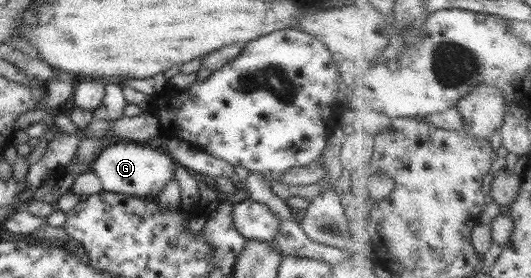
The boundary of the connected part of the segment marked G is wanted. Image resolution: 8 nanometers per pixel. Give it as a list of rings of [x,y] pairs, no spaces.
[[[114,143],[99,151],[91,168],[102,184],[102,190],[115,194],[136,197],[156,197],[159,191],[172,178],[175,162],[169,155],[157,152],[154,145],[142,143]]]

